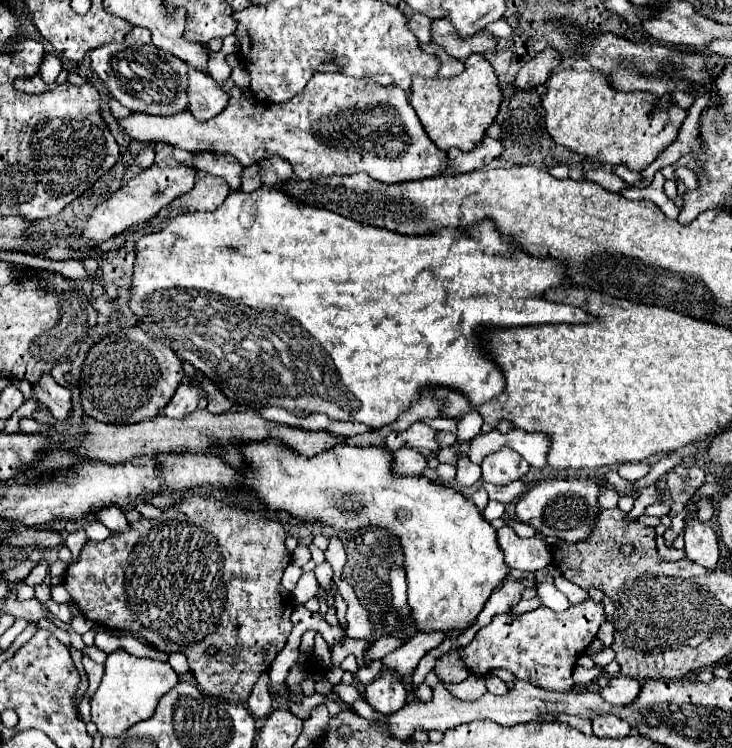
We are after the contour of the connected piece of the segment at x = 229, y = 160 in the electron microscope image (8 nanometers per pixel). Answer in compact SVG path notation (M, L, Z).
M196 154L194 168L206 174L224 178L232 190L240 188L240 182L242 182L240 174L244 168L240 166L240 162L236 162L236 158L228 154Z

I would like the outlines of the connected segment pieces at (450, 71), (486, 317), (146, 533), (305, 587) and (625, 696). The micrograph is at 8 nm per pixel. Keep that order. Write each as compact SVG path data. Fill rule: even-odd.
M430 42L430 44L422 44L420 48L426 54L434 54L438 58L438 62L440 62L438 78L452 78L452 76L458 76L464 70L462 62L452 62L452 58L448 58L448 54L444 54L444 50L440 50L440 46L432 46L432 42Z
M258 188L250 194L232 192L216 212L186 212L170 218L160 232L144 234L136 242L136 262L132 284L128 290L128 308L140 318L138 326L148 330L170 346L182 360L190 362L198 372L210 378L220 392L238 406L248 410L260 410L264 406L278 406L294 416L306 418L314 412L326 414L338 422L364 422L370 428L382 428L392 424L408 406L418 398L418 392L428 384L452 386L466 394L474 406L498 396L504 388L504 376L500 368L488 358L486 350L478 342L478 326L486 328L510 328L510 326L534 326L534 324L582 324L592 320L586 312L566 304L554 304L542 298L548 288L566 284L564 268L560 262L536 260L522 252L518 246L504 242L496 234L492 222L480 222L480 226L468 230L444 228L432 236L402 236L384 228L372 228L356 220L344 218L332 210L308 206L296 202L286 192Z
M192 494L192 496L178 498L178 506L166 510L164 516L158 518L158 520L144 518L144 520L132 524L132 528L128 532L112 534L112 538L108 538L104 542L92 542L92 540L86 542L84 548L82 548L80 560L76 564L68 566L68 570L66 570L64 588L72 596L74 604L80 608L80 612L88 620L92 620L94 624L106 626L110 630L134 630L134 632L140 632L158 650L186 654L194 678L198 680L198 684L208 694L220 696L220 698L224 698L228 702L246 702L250 692L252 692L252 686L258 680L258 676L270 668L272 660L286 646L288 634L292 630L290 614L294 612L294 602L292 602L290 592L284 590L284 586L280 584L282 572L284 572L284 568L290 562L290 556L286 552L286 546L284 546L284 540L286 540L286 534L284 534L284 528L282 528L280 522L266 520L266 518L260 516L260 512L246 512L246 510L242 510L238 506L226 506L224 502L220 502L214 496L196 496L196 494ZM208 646L216 646L218 648L218 654L214 658L206 658L204 650Z
M306 572L306 574L302 574L302 578L298 580L298 584L296 584L296 588L294 588L292 594L294 594L294 600L296 600L298 604L304 604L306 600L314 598L316 592L318 592L318 580L316 580L314 572Z
M610 678L608 686L600 688L600 694L604 696L606 702L610 704L618 704L618 706L626 706L628 702L632 702L636 698L640 690L640 682L636 678Z

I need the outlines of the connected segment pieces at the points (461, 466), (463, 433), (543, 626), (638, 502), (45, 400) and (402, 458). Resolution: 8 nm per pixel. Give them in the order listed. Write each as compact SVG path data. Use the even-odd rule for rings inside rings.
M460 456L456 466L458 466L458 474L456 474L458 486L472 486L474 482L480 480L480 466L472 464L468 456Z
M474 410L474 412L470 412L468 416L466 416L466 420L460 420L460 426L458 426L458 432L456 432L456 436L458 436L458 444L460 442L466 442L466 440L472 440L474 436L478 436L478 432L480 432L480 414Z
M592 600L570 606L560 614L552 612L546 606L518 616L510 612L496 614L488 626L478 630L468 646L458 650L458 654L474 676L486 676L490 674L490 670L502 668L514 674L516 680L528 680L548 690L570 692L574 688L572 672L576 666L576 656L582 656L586 652L604 620L606 618L602 606Z
M655 484L644 488L638 498L634 501L634 507L626 515L626 520L634 520L639 516L644 515L646 508L649 505L658 502L658 500L658 491Z
M44 372L36 384L32 384L32 396L42 402L58 420L66 420L70 414L70 390L56 384L50 372Z
M400 448L394 452L394 474L422 474L428 468L428 458L412 448Z

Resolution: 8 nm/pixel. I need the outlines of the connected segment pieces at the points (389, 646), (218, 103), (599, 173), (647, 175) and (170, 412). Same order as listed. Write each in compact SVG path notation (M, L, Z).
M380 636L380 638L376 638L376 640L368 646L366 656L368 656L370 660L382 660L386 654L390 654L392 650L396 650L400 644L402 644L402 642L400 642L396 636Z
M190 68L188 70L188 100L190 100L190 108L188 108L190 114L194 114L196 120L206 122L218 116L226 108L228 94L208 74L202 74L200 70Z
M592 170L592 172L586 172L584 178L596 182L596 184L600 184L602 188L612 190L612 192L622 192L622 190L630 188L620 176L616 176L614 172L606 172L606 170Z
M706 90L704 96L696 98L694 104L688 110L688 116L680 128L680 134L670 146L668 146L661 155L645 170L641 172L642 180L635 187L644 188L648 186L655 173L665 166L674 164L681 156L689 153L699 153L704 150L702 142L700 142L700 130L698 130L698 120L700 120L700 112L704 106L708 106L710 102L710 92Z
M196 374L196 378L192 380L192 386L188 384L180 384L176 394L172 396L172 400L166 404L166 408L162 408L162 416L168 416L168 418L184 418L188 414L192 414L196 410L196 404L200 398L204 398L204 390L200 390L198 386L198 380L202 378L202 374Z

